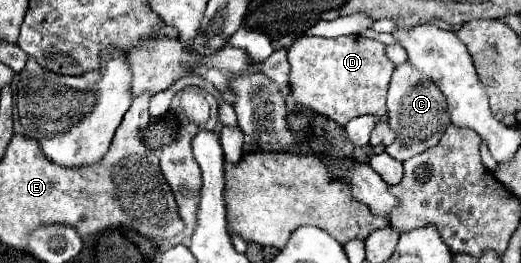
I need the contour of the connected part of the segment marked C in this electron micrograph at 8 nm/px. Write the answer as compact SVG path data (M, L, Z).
M409 62L397 66L393 72L389 94L387 94L387 108L389 108L387 122L391 130L397 134L397 140L391 146L387 146L385 152L401 162L435 146L441 140L445 128L451 124L447 114L447 102L441 90L431 80L421 78L421 74Z

